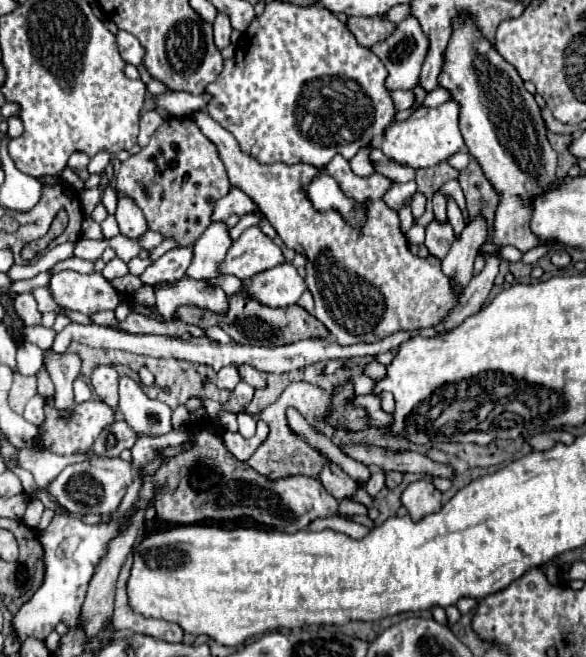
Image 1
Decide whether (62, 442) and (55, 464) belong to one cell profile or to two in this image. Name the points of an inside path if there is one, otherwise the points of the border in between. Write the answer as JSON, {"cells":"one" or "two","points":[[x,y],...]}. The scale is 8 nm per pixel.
{"cells":"two","points":[[39,443],[40,446],[43,446],[45,449],[48,449],[49,451],[56,453],[57,455],[72,455],[73,453],[88,451],[92,448]]}

